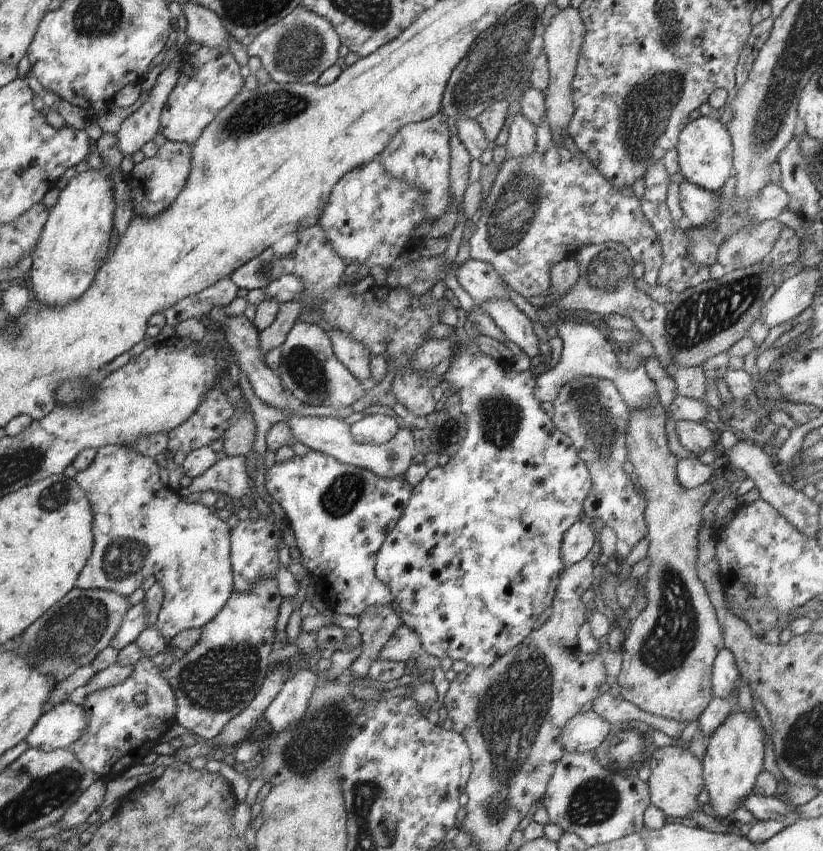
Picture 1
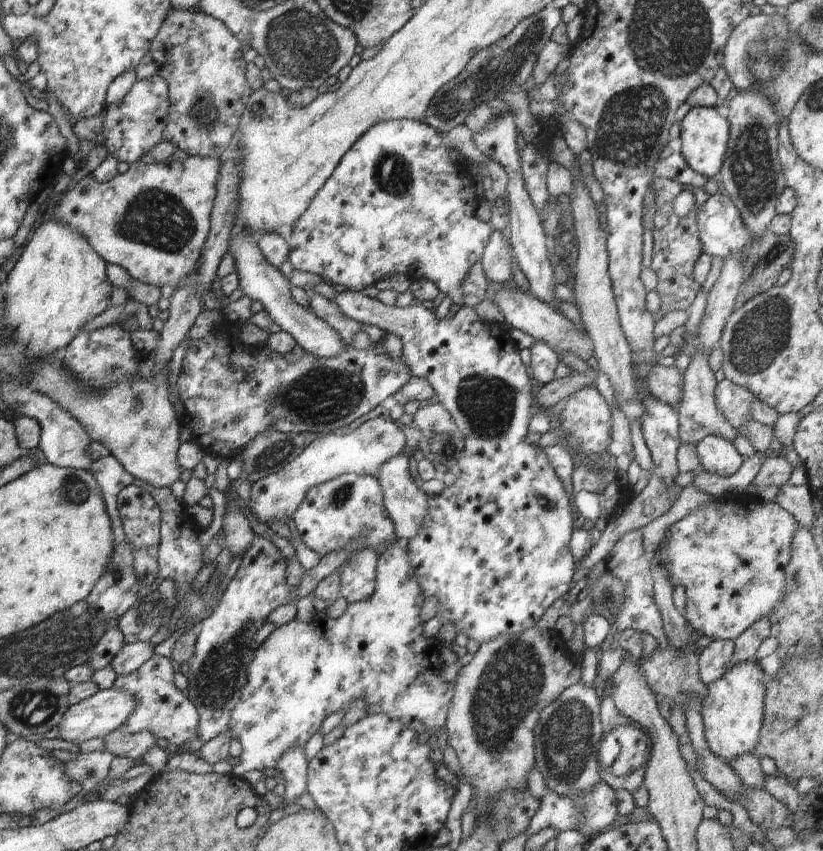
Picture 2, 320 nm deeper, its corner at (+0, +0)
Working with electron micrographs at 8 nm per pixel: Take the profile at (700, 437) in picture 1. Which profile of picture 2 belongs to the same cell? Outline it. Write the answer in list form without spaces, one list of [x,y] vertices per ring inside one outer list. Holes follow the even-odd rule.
[[[708,435],[697,442],[696,446],[700,465],[707,473],[731,477],[744,464],[744,457],[725,438]]]

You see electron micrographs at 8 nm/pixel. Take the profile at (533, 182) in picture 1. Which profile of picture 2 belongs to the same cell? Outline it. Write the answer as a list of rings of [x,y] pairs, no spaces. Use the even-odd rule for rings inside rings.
[[[494,231],[483,250],[481,262],[483,271],[490,282],[507,283],[512,280],[511,262],[514,258],[510,241],[506,242],[501,231]]]

